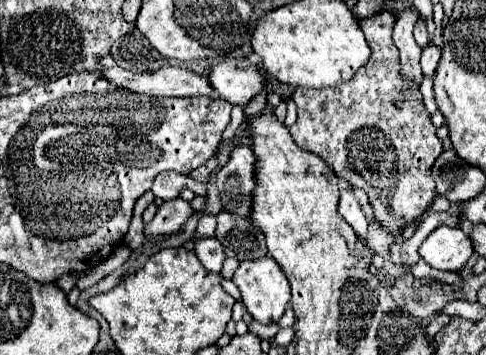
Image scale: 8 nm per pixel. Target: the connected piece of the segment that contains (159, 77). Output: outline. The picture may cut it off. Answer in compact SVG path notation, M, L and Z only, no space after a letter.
M165 65L153 73L133 73L121 67L101 71L101 77L115 87L143 93L151 97L199 97L213 95L205 77L195 75L189 69Z

